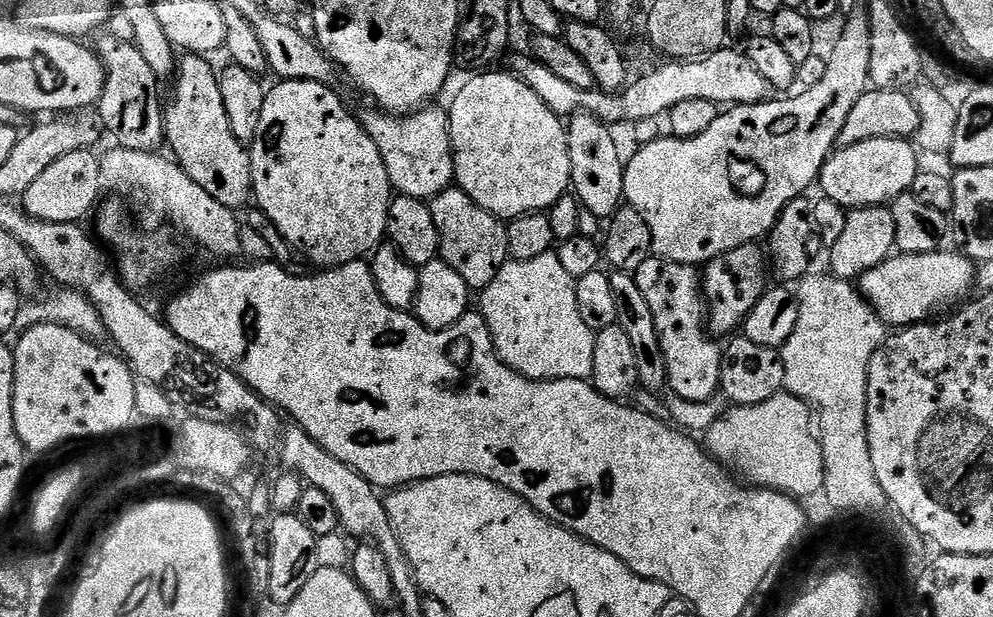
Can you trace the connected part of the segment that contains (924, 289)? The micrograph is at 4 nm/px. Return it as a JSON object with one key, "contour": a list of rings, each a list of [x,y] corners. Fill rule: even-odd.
{"contour":[[[941,250],[930,254],[914,254],[906,256],[903,254],[893,254],[888,259],[883,260],[874,270],[867,272],[858,281],[858,291],[880,317],[885,324],[895,326],[897,329],[907,328],[909,324],[923,324],[931,321],[943,308],[951,309],[959,296],[967,294],[974,288],[977,265],[969,260],[967,256],[959,251]]]}

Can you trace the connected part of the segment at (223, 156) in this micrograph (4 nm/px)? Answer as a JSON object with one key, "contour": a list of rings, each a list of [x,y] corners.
{"contour":[[[188,54],[177,63],[174,73],[176,85],[172,88],[172,101],[164,108],[164,139],[172,147],[171,155],[180,169],[210,198],[222,202],[233,210],[244,210],[253,203],[252,153],[230,130],[230,118],[226,118],[226,105],[222,102],[220,77],[217,69],[207,64],[200,54]]]}

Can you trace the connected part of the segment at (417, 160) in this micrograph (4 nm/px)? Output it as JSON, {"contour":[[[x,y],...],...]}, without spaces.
{"contour":[[[368,106],[368,109],[358,116],[366,134],[370,134],[374,146],[378,146],[378,154],[382,154],[382,162],[386,162],[386,174],[390,174],[393,189],[399,195],[418,198],[425,202],[431,201],[439,192],[445,192],[447,188],[453,187],[456,178],[456,163],[452,153],[452,135],[447,111],[443,107],[441,109],[432,107],[436,106],[417,108],[406,116],[398,116],[375,106]]]}

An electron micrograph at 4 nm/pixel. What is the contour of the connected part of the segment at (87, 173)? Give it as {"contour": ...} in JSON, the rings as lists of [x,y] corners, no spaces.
{"contour":[[[85,150],[66,154],[62,158],[58,158],[58,162],[54,162],[54,166],[49,166],[24,191],[22,207],[35,220],[58,222],[59,224],[80,224],[83,216],[88,211],[91,213],[97,207],[98,201],[101,199],[100,192],[102,193],[100,161],[95,151]]]}

